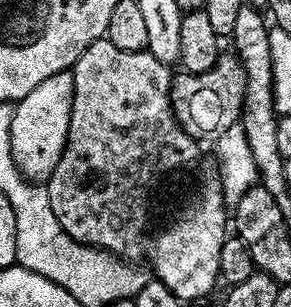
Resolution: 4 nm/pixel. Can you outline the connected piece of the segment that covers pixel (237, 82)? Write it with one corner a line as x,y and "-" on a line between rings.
235,53
221,54
215,65
206,69
206,73
195,75
184,71
173,74
168,96
178,125
182,125
190,138
197,141
208,138
211,140
224,135
226,129
241,122
246,97
246,69
242,69
240,59

